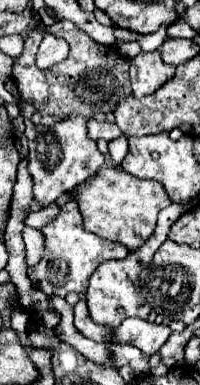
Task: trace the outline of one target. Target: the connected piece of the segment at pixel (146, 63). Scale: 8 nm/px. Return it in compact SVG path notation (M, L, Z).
M141 52L139 56L129 60L131 70L129 70L129 80L131 80L131 90L135 98L143 98L153 94L161 84L165 84L175 70L171 70L169 64L165 64L159 56L159 52Z

